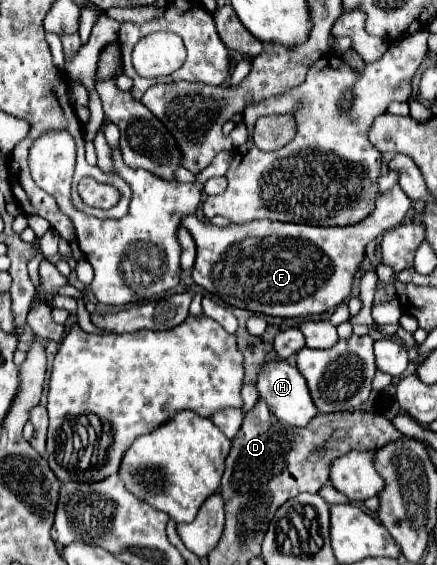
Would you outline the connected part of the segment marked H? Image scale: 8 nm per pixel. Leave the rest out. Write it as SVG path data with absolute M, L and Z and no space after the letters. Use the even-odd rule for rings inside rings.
M285 360L267 362L265 368L261 368L261 372L257 376L257 390L259 390L259 398L263 398L267 402L267 406L269 406L269 410L285 424L303 428L319 414L319 410L315 408L315 402L311 402L311 394L309 394L307 382L297 372L297 368L291 366Z

